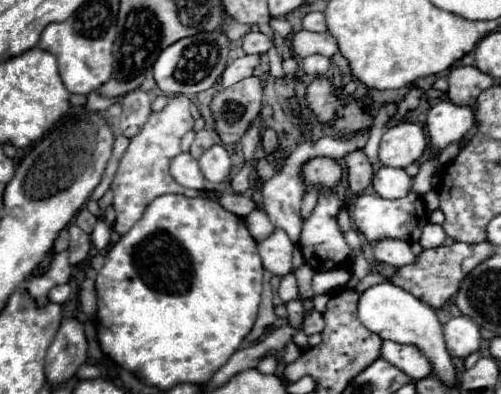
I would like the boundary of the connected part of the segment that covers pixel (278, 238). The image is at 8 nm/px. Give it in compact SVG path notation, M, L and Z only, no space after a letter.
M276 229L268 239L258 243L264 269L278 277L292 273L292 249L294 243L282 229Z

